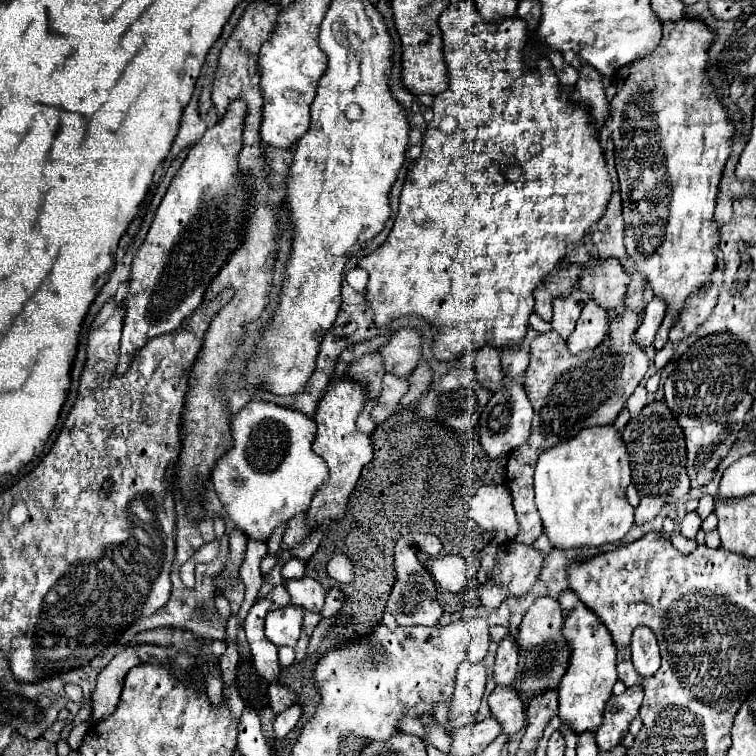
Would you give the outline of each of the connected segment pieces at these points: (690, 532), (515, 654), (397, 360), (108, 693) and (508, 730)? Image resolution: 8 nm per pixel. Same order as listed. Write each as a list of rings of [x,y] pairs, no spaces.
[[[689,512],[689,514],[681,520],[679,532],[681,532],[685,538],[695,538],[695,534],[699,532],[699,528],[701,528],[701,518],[699,518],[695,512]]]
[[[505,636],[497,648],[497,660],[495,660],[495,682],[497,684],[515,682],[517,658],[519,658],[519,648],[517,648],[513,636]]]
[[[401,328],[379,350],[385,360],[385,370],[401,378],[409,378],[421,360],[421,332],[417,328]]]
[[[137,646],[121,650],[101,672],[97,678],[97,686],[93,692],[93,722],[101,722],[113,714],[117,708],[125,674],[139,664]]]
[[[497,686],[489,696],[489,708],[505,734],[513,736],[523,728],[523,702],[511,686]]]

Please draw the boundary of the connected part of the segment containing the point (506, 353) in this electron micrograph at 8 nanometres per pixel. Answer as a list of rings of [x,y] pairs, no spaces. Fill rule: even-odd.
[[[503,348],[501,366],[507,378],[521,378],[529,366],[529,352],[521,348]]]

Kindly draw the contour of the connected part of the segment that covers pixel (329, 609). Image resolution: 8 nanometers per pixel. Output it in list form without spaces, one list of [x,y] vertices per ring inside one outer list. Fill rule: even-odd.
[[[336,587],[331,588],[325,598],[325,606],[323,606],[323,612],[321,612],[321,618],[331,618],[335,616],[343,606],[343,594],[339,592]]]

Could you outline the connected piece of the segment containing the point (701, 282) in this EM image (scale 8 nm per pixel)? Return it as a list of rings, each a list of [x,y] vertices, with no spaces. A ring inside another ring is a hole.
[[[683,16],[677,22],[663,22],[663,38],[659,42],[659,46],[649,52],[647,56],[641,56],[637,60],[633,60],[629,66],[623,66],[617,74],[617,78],[625,78],[619,86],[617,86],[617,94],[615,98],[609,102],[609,116],[605,120],[605,124],[611,128],[611,138],[615,142],[615,166],[617,166],[617,174],[619,174],[619,184],[621,184],[621,196],[623,196],[623,218],[625,218],[625,246],[627,246],[627,254],[633,260],[635,268],[639,270],[641,276],[645,276],[649,288],[655,292],[655,296],[663,298],[667,302],[667,314],[663,324],[659,326],[659,332],[655,336],[655,350],[661,350],[667,344],[667,332],[673,326],[679,310],[685,304],[685,298],[697,290],[701,290],[705,284],[711,282],[711,272],[715,270],[715,254],[713,254],[713,246],[719,244],[719,226],[713,218],[715,212],[715,196],[717,196],[717,188],[721,182],[721,174],[723,174],[723,166],[731,154],[731,144],[733,144],[733,134],[735,134],[735,126],[727,114],[727,108],[721,104],[721,90],[717,90],[707,76],[707,68],[709,68],[709,56],[707,50],[711,48],[711,44],[715,42],[715,34],[713,30],[701,22],[697,18],[687,18]]]

